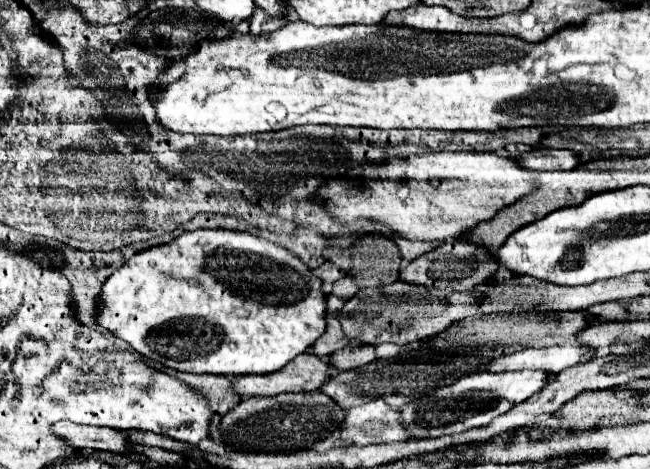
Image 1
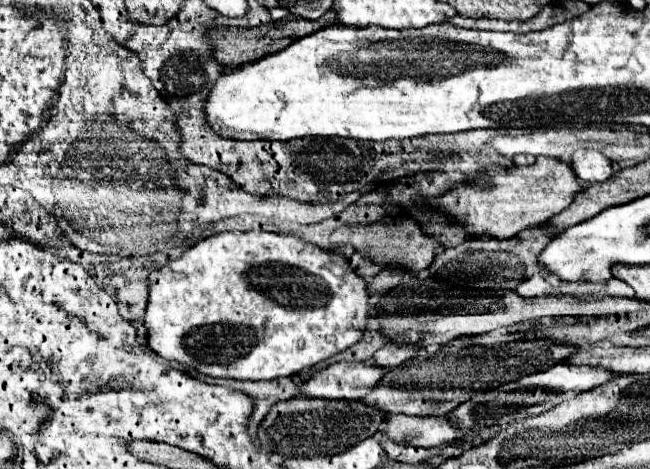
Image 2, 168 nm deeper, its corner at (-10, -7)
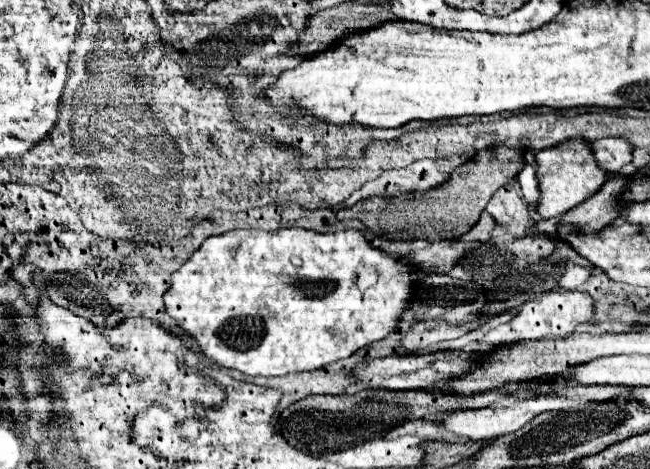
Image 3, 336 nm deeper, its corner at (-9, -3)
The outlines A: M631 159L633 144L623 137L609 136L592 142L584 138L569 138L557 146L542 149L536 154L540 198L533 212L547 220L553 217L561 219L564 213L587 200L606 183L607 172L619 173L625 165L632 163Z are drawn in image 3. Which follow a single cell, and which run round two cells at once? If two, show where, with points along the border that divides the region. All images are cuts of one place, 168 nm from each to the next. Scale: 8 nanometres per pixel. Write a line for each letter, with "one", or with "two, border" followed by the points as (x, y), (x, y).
A: two, border (590, 142), (589, 145), (592, 148), (594, 159), (606, 172)

